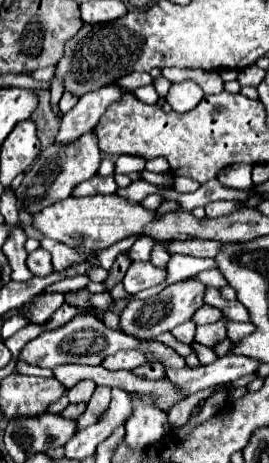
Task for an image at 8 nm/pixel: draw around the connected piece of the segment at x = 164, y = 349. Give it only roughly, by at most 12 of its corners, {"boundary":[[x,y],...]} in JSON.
{"boundary":[[75,316],[23,346],[17,360],[55,368],[101,364],[117,350],[149,348],[169,368],[185,358],[93,316]]}

